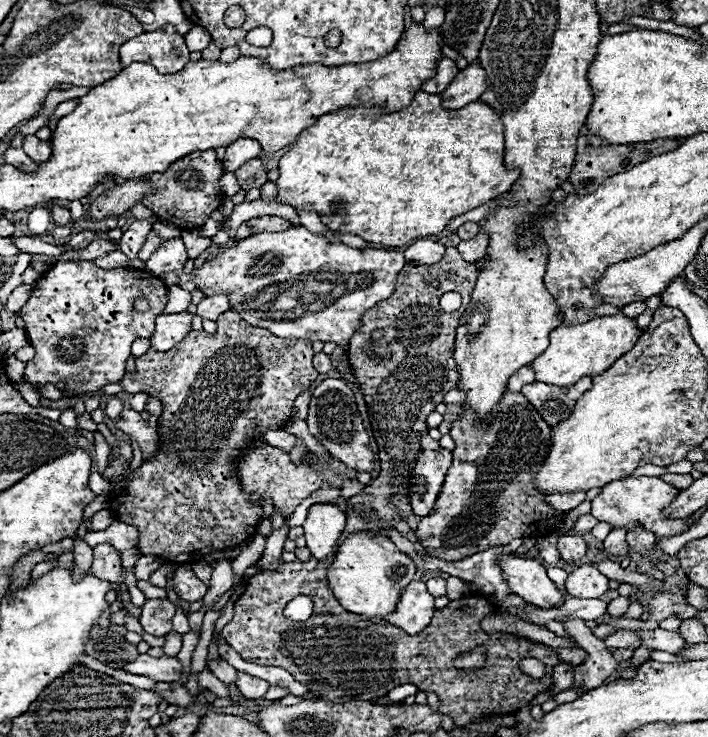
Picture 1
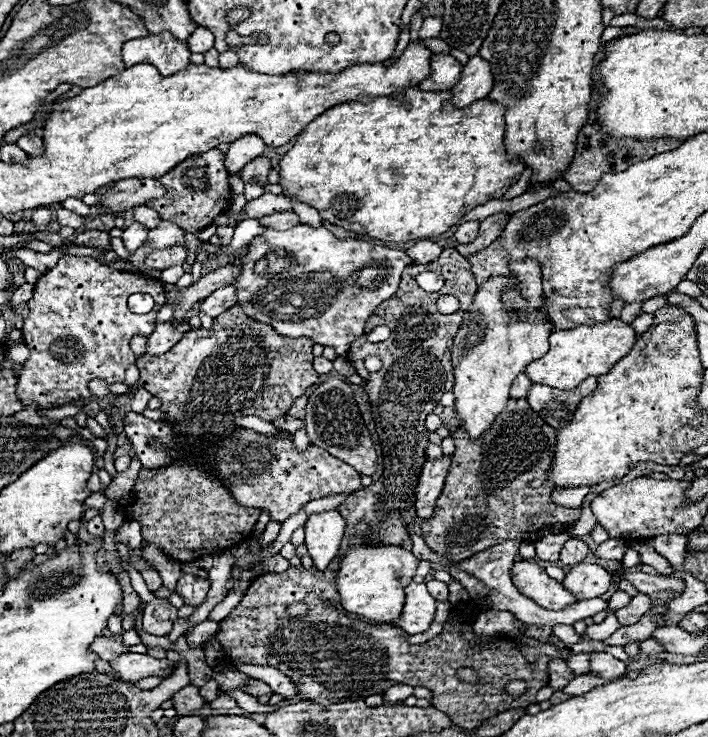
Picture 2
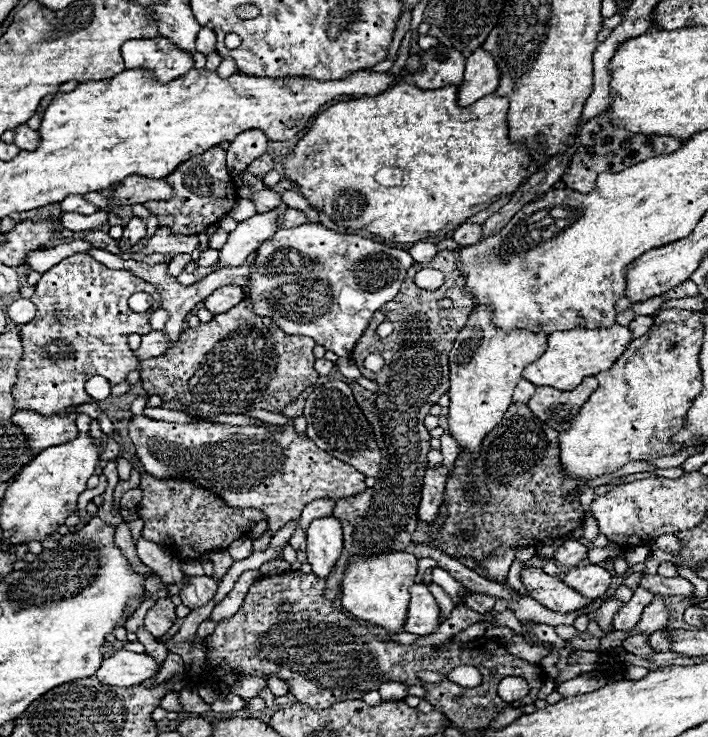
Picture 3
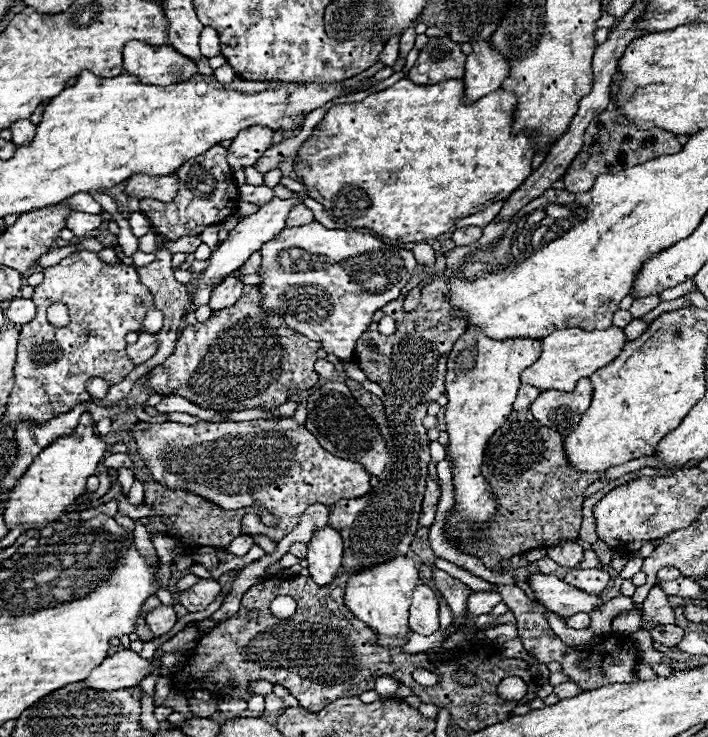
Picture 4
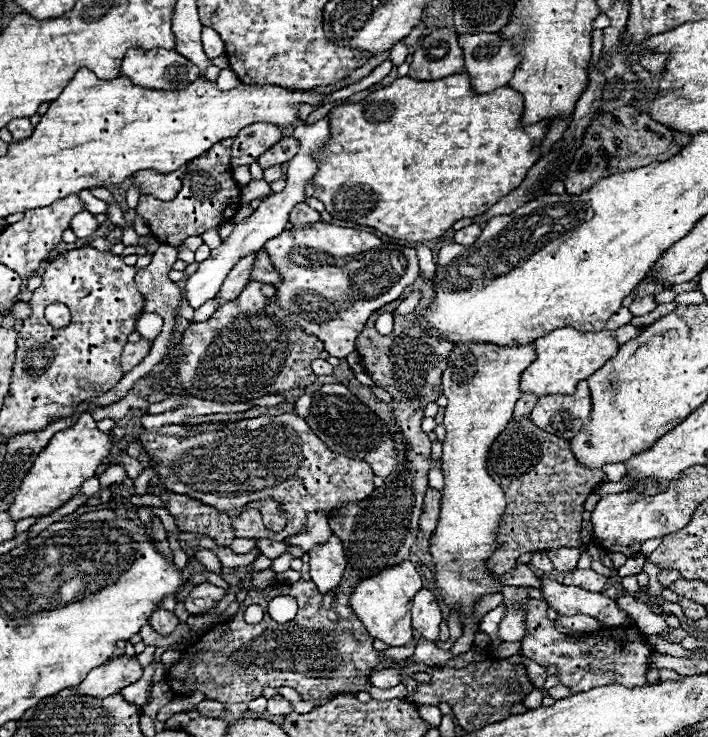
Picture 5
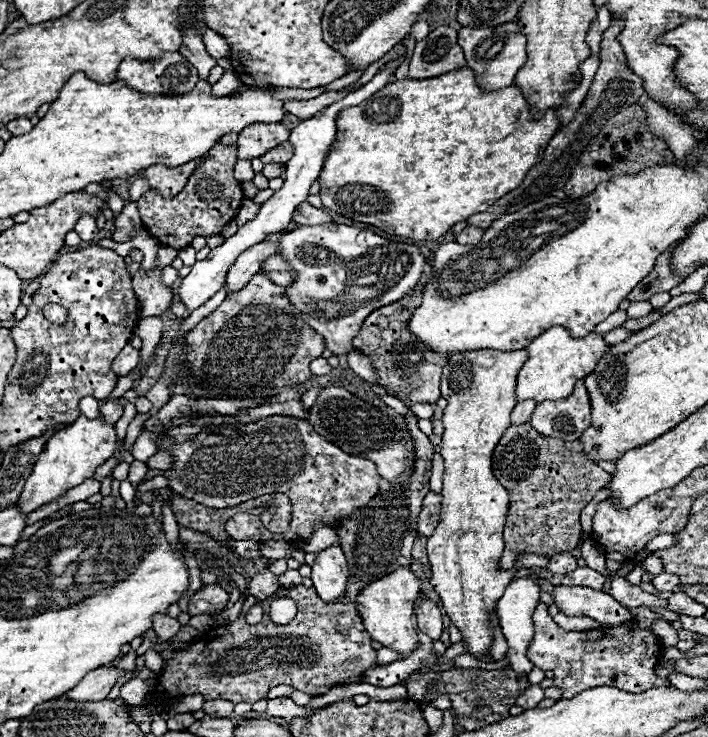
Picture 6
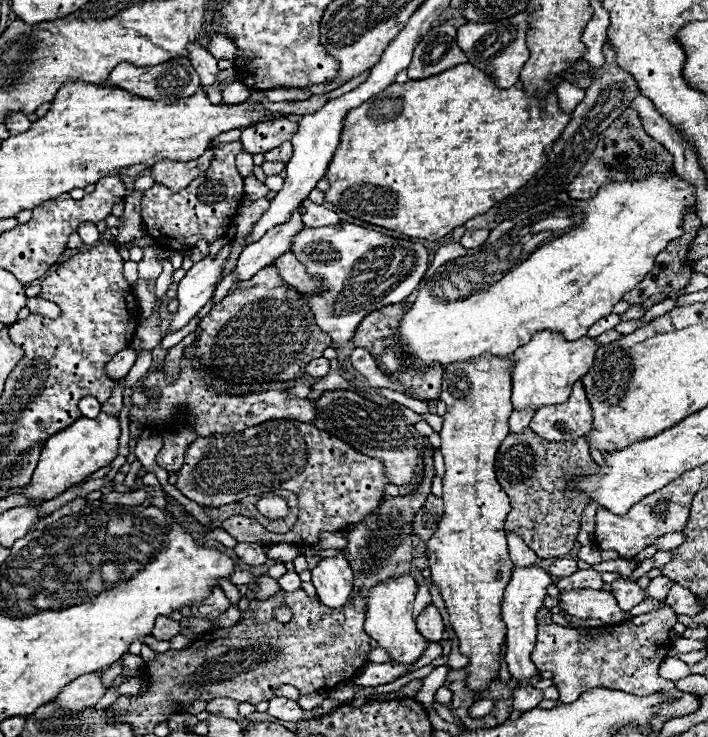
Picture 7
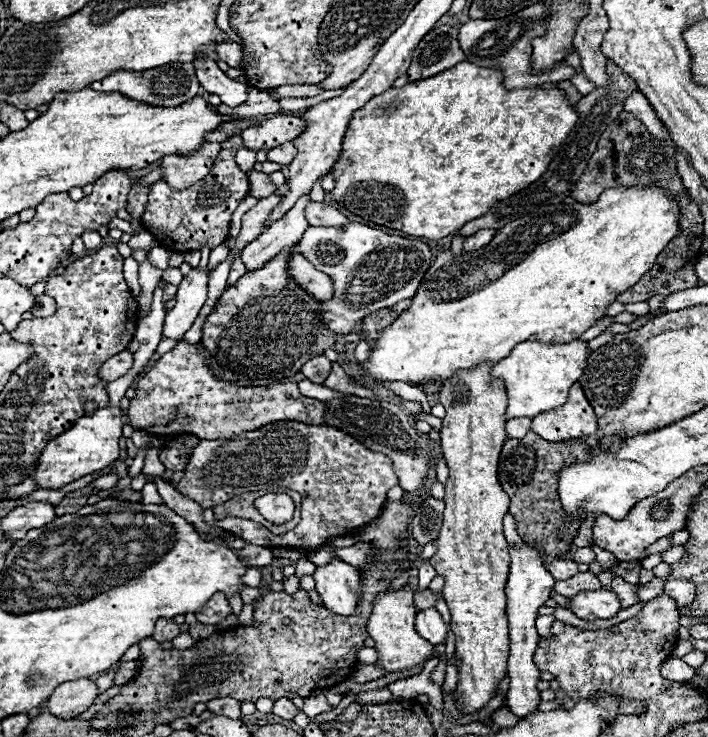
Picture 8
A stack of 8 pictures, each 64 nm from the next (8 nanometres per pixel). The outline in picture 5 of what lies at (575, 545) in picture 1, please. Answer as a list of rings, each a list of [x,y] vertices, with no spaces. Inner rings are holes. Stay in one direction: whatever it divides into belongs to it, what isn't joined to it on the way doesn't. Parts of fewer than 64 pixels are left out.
[[[556,548],[556,550],[548,550],[546,554],[552,560],[556,570],[568,572],[576,568],[578,558],[580,558],[580,548]]]

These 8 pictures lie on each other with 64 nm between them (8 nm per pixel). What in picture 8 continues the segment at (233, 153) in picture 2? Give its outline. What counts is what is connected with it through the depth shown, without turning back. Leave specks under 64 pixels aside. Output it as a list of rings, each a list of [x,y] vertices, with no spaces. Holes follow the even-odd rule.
[[[278,114],[262,124],[242,130],[244,146],[250,150],[272,150],[272,146],[280,146],[280,142],[294,140],[298,134],[304,132],[304,120],[290,114]]]

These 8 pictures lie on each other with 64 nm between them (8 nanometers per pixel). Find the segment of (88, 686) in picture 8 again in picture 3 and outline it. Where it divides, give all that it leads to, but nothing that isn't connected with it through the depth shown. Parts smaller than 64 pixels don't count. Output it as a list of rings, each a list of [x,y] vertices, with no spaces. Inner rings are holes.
[[[118,650],[114,656],[106,658],[96,672],[102,684],[110,686],[138,686],[144,680],[156,676],[160,664],[148,654],[136,654],[128,650]]]

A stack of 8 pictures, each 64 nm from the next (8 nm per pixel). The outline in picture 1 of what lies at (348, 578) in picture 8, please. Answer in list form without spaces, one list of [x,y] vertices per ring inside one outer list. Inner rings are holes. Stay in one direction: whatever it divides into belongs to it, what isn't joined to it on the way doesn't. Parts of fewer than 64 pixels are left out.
[[[320,502],[310,506],[304,522],[304,536],[306,546],[316,560],[324,560],[334,552],[338,536],[344,530],[344,522],[346,514],[334,504]]]

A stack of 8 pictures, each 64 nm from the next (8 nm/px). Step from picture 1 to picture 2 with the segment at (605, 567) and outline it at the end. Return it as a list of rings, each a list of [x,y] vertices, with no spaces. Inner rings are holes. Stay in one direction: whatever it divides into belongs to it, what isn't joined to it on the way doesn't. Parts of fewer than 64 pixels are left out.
[[[630,572],[630,574],[620,574],[624,580],[632,582],[638,592],[652,594],[658,590],[670,590],[670,592],[684,592],[684,582],[680,578],[670,578],[670,576],[650,576],[644,572]]]

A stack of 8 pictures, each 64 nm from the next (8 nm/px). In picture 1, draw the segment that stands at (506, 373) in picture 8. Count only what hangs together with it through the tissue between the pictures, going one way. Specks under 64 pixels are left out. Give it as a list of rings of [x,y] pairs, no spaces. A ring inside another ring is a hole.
[[[616,312],[610,316],[598,316],[584,324],[558,326],[550,334],[548,350],[532,362],[532,370],[536,372],[538,382],[570,386],[570,384],[576,384],[576,380],[582,376],[596,376],[608,366],[612,366],[616,358],[620,358],[622,354],[634,348],[640,334],[642,330],[636,326],[636,320],[624,316],[622,312]]]

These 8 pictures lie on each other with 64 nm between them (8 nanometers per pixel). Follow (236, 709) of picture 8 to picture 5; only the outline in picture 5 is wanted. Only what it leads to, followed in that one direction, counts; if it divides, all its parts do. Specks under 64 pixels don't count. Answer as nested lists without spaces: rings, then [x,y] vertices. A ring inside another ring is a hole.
[[[204,700],[196,706],[196,710],[200,712],[200,716],[212,716],[212,718],[222,718],[224,716],[224,704],[216,702],[216,700]]]

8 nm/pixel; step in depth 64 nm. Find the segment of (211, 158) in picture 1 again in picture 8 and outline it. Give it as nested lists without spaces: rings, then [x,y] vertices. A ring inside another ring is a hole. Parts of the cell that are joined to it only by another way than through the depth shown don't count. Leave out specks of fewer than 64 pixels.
[[[232,136],[230,140],[222,142],[212,172],[204,180],[198,180],[184,190],[172,190],[164,180],[152,184],[142,214],[142,224],[162,248],[168,248],[170,252],[188,252],[200,250],[202,244],[214,248],[228,238],[232,212],[248,196],[248,178],[234,162],[234,156],[242,146],[244,144],[240,136]]]

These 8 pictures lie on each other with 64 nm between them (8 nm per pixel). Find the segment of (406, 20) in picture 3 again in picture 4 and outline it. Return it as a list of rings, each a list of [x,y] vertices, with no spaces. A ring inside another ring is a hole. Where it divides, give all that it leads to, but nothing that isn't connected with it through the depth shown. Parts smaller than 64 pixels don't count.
[[[396,34],[394,40],[388,40],[386,46],[384,46],[384,52],[380,54],[380,60],[378,62],[384,62],[388,66],[394,66],[396,58],[398,58],[398,42],[400,42],[400,36],[402,34]]]

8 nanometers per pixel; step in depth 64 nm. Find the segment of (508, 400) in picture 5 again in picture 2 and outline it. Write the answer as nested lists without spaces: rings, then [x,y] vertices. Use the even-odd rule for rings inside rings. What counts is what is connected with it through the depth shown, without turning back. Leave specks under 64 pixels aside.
[[[522,258],[508,262],[510,276],[492,276],[482,282],[474,294],[472,306],[464,312],[464,322],[454,338],[452,364],[454,364],[454,394],[458,424],[470,434],[472,440],[482,436],[504,410],[510,398],[512,380],[536,358],[550,348],[548,336],[552,334],[552,322],[542,312],[544,290],[540,286],[540,262],[536,258]],[[516,288],[528,300],[524,316],[512,316],[502,304],[502,292]]]

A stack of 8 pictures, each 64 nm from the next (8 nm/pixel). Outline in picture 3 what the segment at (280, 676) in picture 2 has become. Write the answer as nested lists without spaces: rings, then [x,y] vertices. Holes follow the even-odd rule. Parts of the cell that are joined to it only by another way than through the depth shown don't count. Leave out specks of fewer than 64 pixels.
[[[268,674],[268,676],[262,676],[262,678],[268,682],[270,690],[272,690],[276,696],[284,696],[284,694],[288,694],[288,692],[290,692],[288,682],[286,682],[286,680],[282,680],[282,678],[278,678],[276,674]]]

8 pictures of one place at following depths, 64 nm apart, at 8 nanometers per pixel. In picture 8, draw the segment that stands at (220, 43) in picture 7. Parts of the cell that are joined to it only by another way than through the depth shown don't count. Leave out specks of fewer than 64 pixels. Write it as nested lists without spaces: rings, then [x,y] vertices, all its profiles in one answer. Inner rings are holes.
[[[218,42],[216,44],[216,56],[218,60],[226,62],[230,68],[240,68],[242,64],[242,46],[236,42]]]

